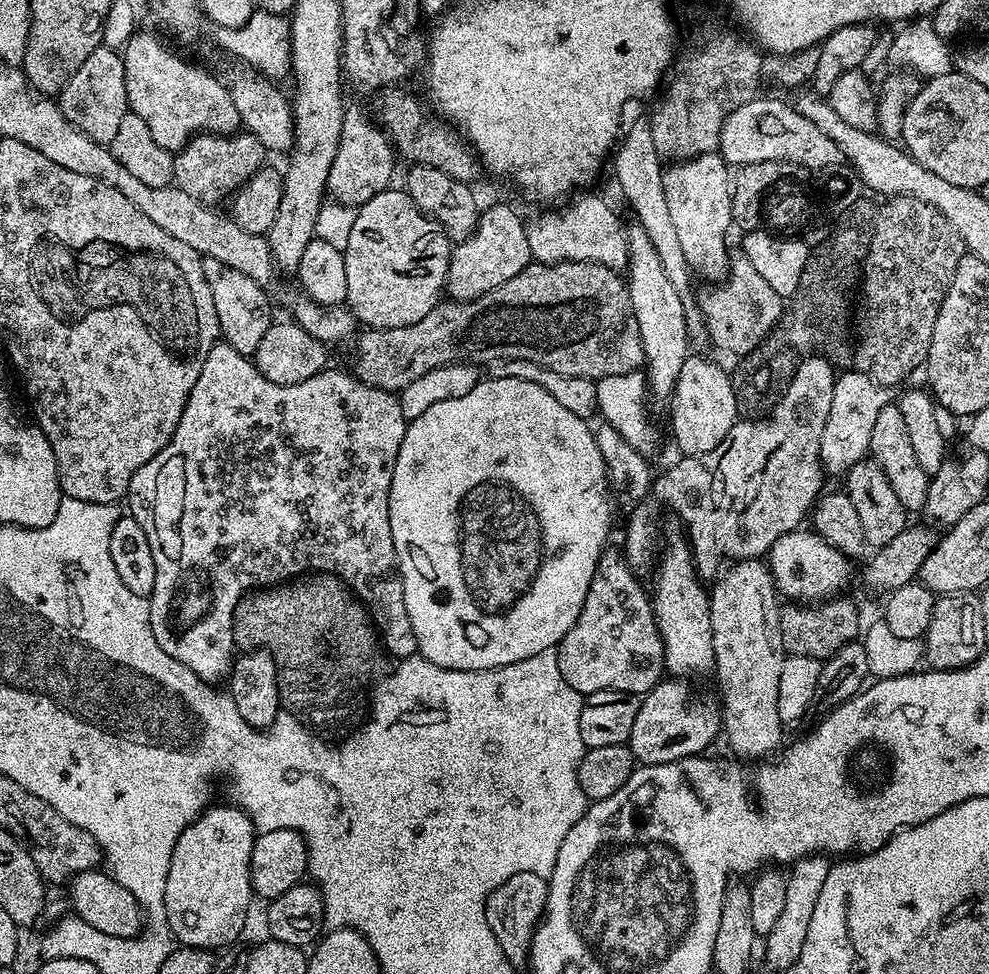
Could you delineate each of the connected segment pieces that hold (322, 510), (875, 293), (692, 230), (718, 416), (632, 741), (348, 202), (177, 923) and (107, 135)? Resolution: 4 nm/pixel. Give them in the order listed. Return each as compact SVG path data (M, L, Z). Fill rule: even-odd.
M217 342L210 354L206 354L206 362L202 362L202 374L198 382L194 382L194 390L190 390L188 405L186 410L182 410L182 418L174 430L172 440L157 456L150 458L150 462L146 462L146 466L142 466L138 474L134 474L128 487L126 504L132 507L129 508L130 515L136 519L138 526L146 530L156 567L154 590L148 600L154 638L158 638L158 646L162 646L166 654L209 681L216 682L219 676L224 678L229 675L234 659L232 615L238 601L253 590L275 586L313 570L331 572L348 585L353 595L368 609L380 643L389 657L407 658L417 655L414 626L406 611L405 592L400 568L396 565L396 551L390 530L390 482L394 478L394 462L398 458L406 427L399 395L364 384L351 371L332 371L319 372L314 374L314 378L306 378L306 382L298 382L294 386L278 386L278 382L270 382L270 378L262 375L249 357L238 354L234 346Z
M889 196L883 203L880 213L876 212L872 220L877 228L868 258L867 287L860 312L854 316L854 368L878 384L893 386L927 361L934 318L938 318L954 270L958 270L958 262L966 255L966 249L954 226L946 222L933 204L914 196Z
M715 152L681 159L664 168L666 202L682 245L682 254L686 254L689 269L697 277L705 276L708 282L722 282L728 276L728 231L734 228L732 181L729 164Z
M696 354L689 355L688 361L682 366L682 374L678 374L678 382L675 390L672 391L670 407L672 407L672 436L676 439L677 446L681 448L679 451L686 456L697 456L714 450L714 446L718 446L722 438L730 434L730 430L738 419L731 375L727 371L723 372L718 365L711 364L710 361L703 360Z
M664 678L645 692L638 714L634 717L634 727L630 730L627 746L641 765L669 764L687 756L707 753L715 736L722 732L722 721L715 703L692 701L689 681L684 678Z
M345 107L342 134L338 142L338 150L334 154L334 162L330 162L326 189L329 201L355 209L370 202L374 194L388 191L393 183L392 175L396 172L396 160L398 161L392 141L373 123L365 109L364 112L360 108Z
M228 804L205 808L194 823L182 830L170 858L170 870L164 883L164 913L175 943L185 948L223 950L235 945L239 941L236 939L244 932L248 907L254 901L250 882L250 854L258 833L252 826L251 818L241 808Z
M101 46L74 70L74 74L64 84L58 94L58 103L62 114L82 134L94 138L94 142L105 146L111 145L114 133L122 118L129 112L126 98L126 74L124 73L124 57L115 48Z

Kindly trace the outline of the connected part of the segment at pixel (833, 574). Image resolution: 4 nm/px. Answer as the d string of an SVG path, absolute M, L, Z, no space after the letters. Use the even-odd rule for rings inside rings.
M804 531L782 534L767 554L766 563L777 593L788 602L819 602L839 597L852 580L853 561L827 544L816 531Z

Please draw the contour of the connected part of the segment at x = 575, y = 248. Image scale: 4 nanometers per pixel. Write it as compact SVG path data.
M586 192L577 196L568 206L546 212L527 223L527 245L530 246L532 259L539 264L561 264L566 261L598 261L616 271L628 265L628 237L617 214L598 196Z

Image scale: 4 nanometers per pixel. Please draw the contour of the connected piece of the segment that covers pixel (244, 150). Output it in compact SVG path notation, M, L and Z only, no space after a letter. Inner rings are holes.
M243 130L230 136L213 136L201 134L193 136L179 152L173 155L174 174L172 183L178 190L190 194L190 198L198 198L198 202L209 206L220 206L239 188L244 187L250 177L265 167L266 149L258 138Z

